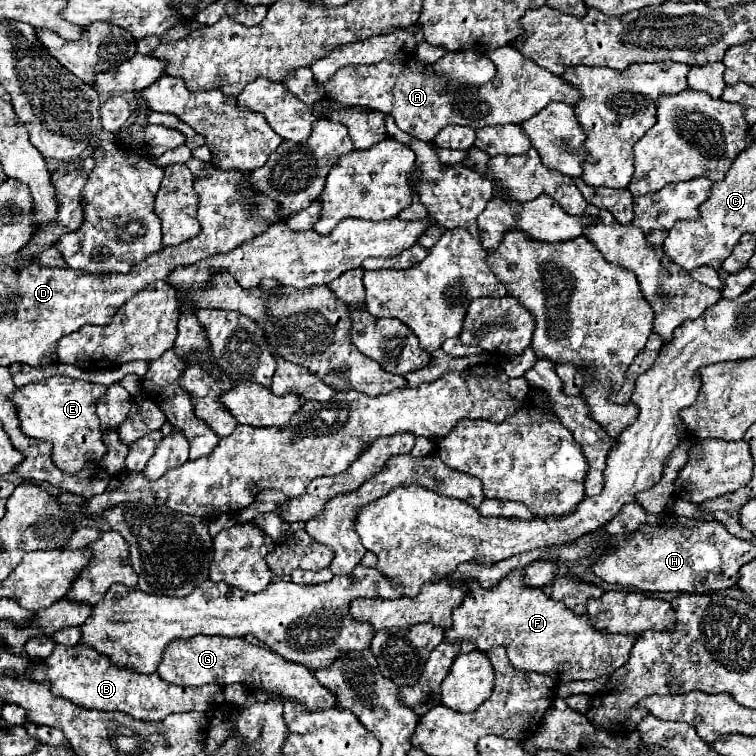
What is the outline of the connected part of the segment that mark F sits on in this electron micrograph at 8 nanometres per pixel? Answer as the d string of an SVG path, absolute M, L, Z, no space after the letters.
M512 570L506 578L502 578L492 588L482 588L478 582L469 582L467 594L462 600L462 606L453 610L453 625L450 630L444 630L446 640L460 640L460 638L472 638L476 642L478 650L486 652L492 646L504 646L508 652L508 660L514 668L546 674L554 680L554 684L570 682L570 680L596 680L604 674L612 674L616 668L624 666L628 660L628 652L632 650L636 638L630 638L626 634L600 634L596 628L590 626L588 616L572 614L562 602L556 602L548 598L540 588L532 588L524 584L524 570Z

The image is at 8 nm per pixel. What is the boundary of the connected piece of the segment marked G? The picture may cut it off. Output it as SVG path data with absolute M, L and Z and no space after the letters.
M196 636L188 642L172 642L164 652L158 674L162 680L180 686L204 686L218 684L228 686L234 682L260 688L264 692L278 692L298 702L304 702L308 710L324 710L336 706L336 696L324 688L314 674L302 664L288 662L272 650L252 646L244 638L220 638L220 636Z

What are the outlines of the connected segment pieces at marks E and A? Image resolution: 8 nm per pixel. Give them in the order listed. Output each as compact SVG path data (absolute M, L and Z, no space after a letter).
M52 376L44 382L26 384L10 394L10 402L16 406L20 430L36 440L48 440L54 444L54 464L68 474L76 474L84 468L96 468L106 454L102 442L100 418L96 414L96 400L102 398L106 386L74 380L66 376Z
M504 46L496 50L482 52L496 66L496 76L484 86L464 86L464 88L448 88L446 76L434 74L432 64L422 62L418 58L392 60L380 64L364 64L364 66L344 66L340 68L326 84L316 82L310 68L298 68L294 74L284 78L284 86L296 94L304 104L314 104L318 100L334 100L346 106L362 106L370 110L384 112L396 120L396 126L410 134L412 138L434 140L438 130L448 124L460 124L468 128L484 128L498 124L522 124L524 120L538 114L550 102L566 102L574 106L580 100L580 92L574 86L562 82L560 76L536 66L532 60L524 58L516 52L514 46Z

